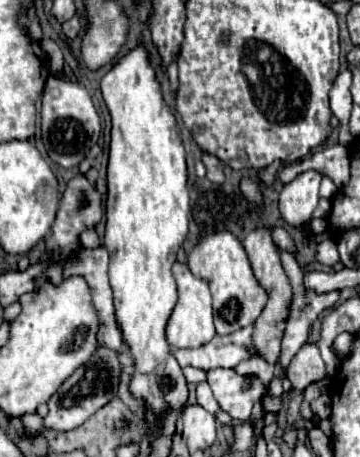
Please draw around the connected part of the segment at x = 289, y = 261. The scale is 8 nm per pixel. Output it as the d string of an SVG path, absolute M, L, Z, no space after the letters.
M279 249L279 257L281 257L281 263L283 263L283 269L291 281L291 289L293 289L293 305L291 305L291 315L289 315L289 323L287 323L287 329L285 329L285 339L281 343L281 355L279 355L279 365L285 369L289 365L289 361L293 359L293 355L307 343L307 333L313 325L313 321L329 307L333 307L339 299L339 291L329 291L329 293L315 293L311 289L307 289L303 285L303 271L297 263L297 257L291 253L291 251L285 251L285 249Z

